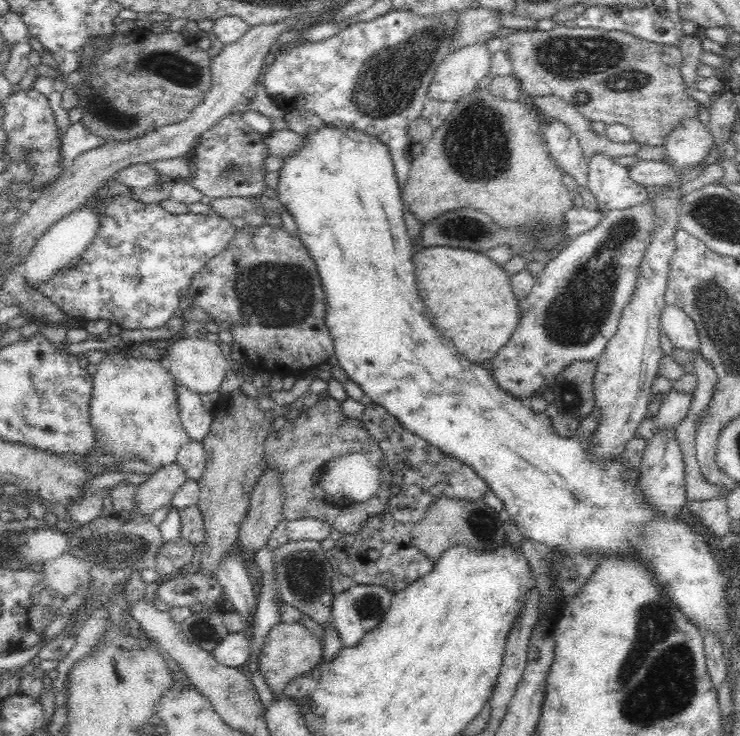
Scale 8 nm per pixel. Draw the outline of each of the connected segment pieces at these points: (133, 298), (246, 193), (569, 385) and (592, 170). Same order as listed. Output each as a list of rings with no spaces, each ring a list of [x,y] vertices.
[[[110,177],[81,204],[95,206],[99,212],[96,234],[80,258],[68,266],[60,267],[46,282],[35,288],[69,317],[84,317],[88,321],[108,319],[126,330],[160,328],[172,320],[174,311],[181,307],[180,301],[194,274],[198,274],[236,236],[237,229],[228,218],[216,214],[194,214],[191,211],[170,214],[158,203],[142,203],[138,193]]]
[[[238,112],[224,116],[210,130],[202,133],[193,149],[195,172],[189,181],[202,195],[214,199],[226,196],[248,198],[265,192],[264,178],[268,172],[263,162],[268,154],[263,134],[248,127]]]
[[[574,360],[566,366],[553,386],[558,412],[586,418],[594,409],[593,378],[597,369],[594,360]]]
[[[594,153],[589,161],[587,188],[598,201],[601,211],[623,210],[645,202],[650,198],[646,187],[636,184],[625,166],[614,158],[602,153]]]

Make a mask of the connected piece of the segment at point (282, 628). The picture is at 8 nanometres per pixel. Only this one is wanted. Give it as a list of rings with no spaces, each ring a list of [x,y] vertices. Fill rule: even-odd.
[[[280,621],[265,636],[265,641],[258,656],[258,671],[266,679],[273,697],[279,697],[288,681],[313,669],[323,659],[322,641],[302,623]]]

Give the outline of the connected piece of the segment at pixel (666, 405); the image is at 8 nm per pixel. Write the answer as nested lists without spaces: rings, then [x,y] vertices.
[[[673,388],[664,396],[655,418],[656,429],[669,429],[682,422],[692,404],[692,392],[676,391]]]

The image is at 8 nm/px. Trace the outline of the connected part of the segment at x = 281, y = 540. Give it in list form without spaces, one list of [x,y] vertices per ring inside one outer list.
[[[302,518],[288,521],[283,519],[272,532],[267,543],[269,550],[298,540],[315,540],[319,543],[331,534],[331,527],[316,518]]]

